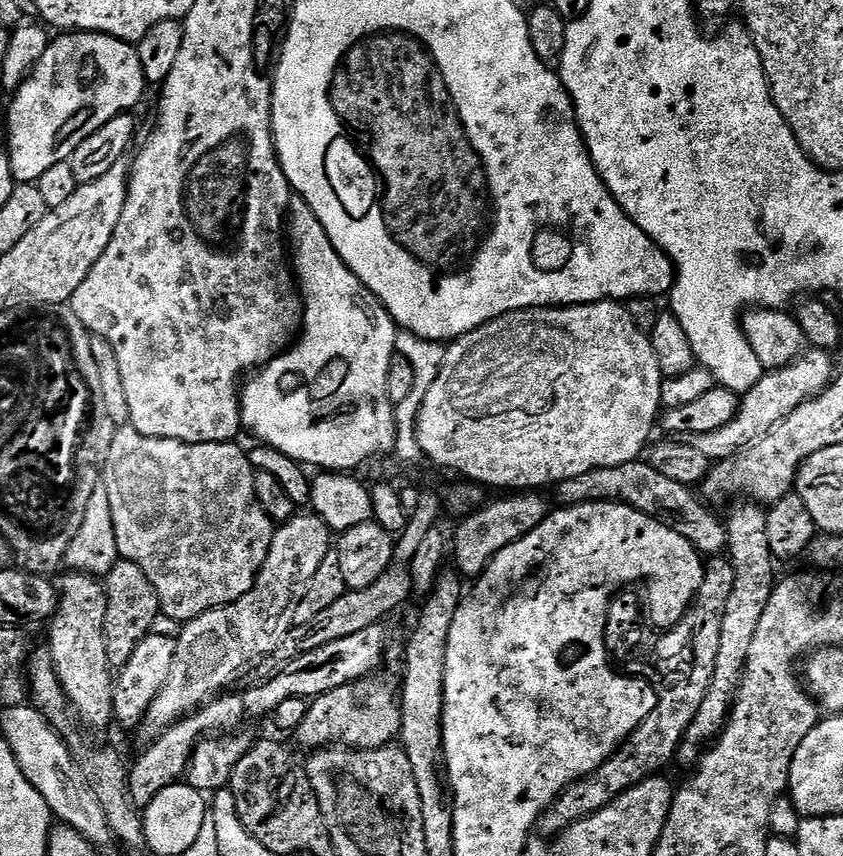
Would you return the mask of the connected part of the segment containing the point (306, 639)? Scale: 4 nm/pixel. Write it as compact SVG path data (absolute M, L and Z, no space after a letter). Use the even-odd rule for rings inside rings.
M396 568L388 571L388 588L384 588L384 592L376 592L376 588L362 588L356 591L345 591L343 596L338 598L338 602L334 602L334 606L326 606L326 610L322 610L322 614L318 614L318 618L310 618L310 622L305 624L296 624L289 631L288 637L280 643L278 648L272 651L271 656L265 656L263 660L255 665L256 680L263 682L273 680L276 673L287 669L288 663L294 658L298 658L302 654L306 654L310 650L318 650L318 646L326 646L330 642L338 642L338 638L350 638L350 634L358 634L358 630L366 630L372 624L381 623L385 618L383 616L390 615L394 610L398 609L413 593L411 573L402 568Z

